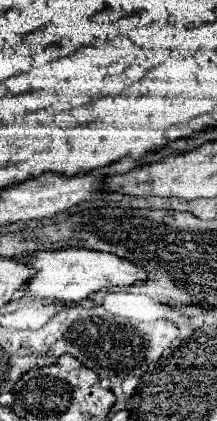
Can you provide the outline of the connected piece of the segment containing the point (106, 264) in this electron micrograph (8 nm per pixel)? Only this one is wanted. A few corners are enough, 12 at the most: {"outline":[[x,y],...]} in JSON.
{"outline":[[61,249],[31,255],[23,295],[81,301],[147,281],[129,259]]}

